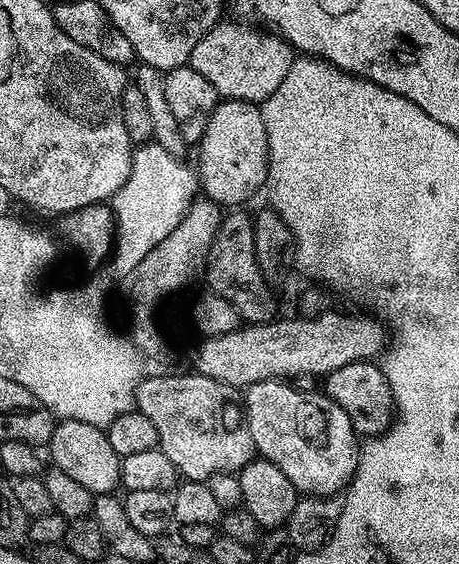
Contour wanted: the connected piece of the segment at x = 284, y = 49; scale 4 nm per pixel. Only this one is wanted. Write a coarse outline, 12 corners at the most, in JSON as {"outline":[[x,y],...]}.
{"outline":[[239,21],[203,35],[189,65],[223,99],[259,105],[293,48]]}

